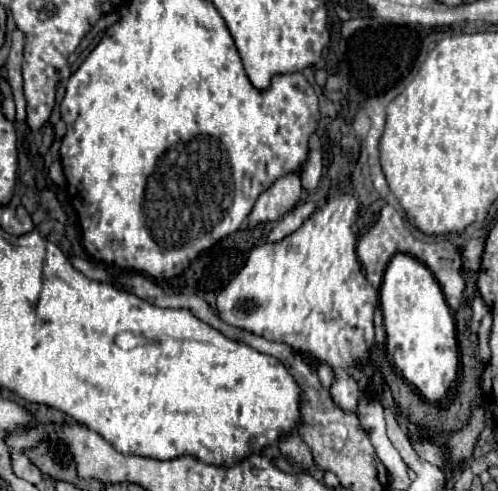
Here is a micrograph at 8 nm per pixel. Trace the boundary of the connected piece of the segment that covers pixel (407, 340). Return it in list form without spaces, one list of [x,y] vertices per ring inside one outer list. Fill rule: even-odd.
[[[397,253],[385,271],[379,301],[387,331],[387,351],[395,351],[395,367],[399,367],[405,381],[417,387],[427,401],[443,399],[449,391],[449,385],[457,377],[459,355],[455,321],[437,279],[419,259],[407,253]]]

